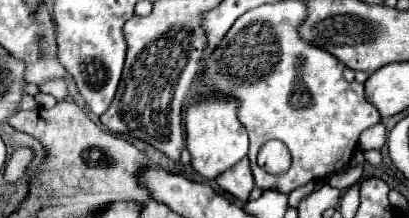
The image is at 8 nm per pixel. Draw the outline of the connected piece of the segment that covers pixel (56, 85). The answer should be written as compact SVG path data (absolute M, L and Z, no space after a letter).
M54 79L52 83L50 83L50 81L48 81L48 83L44 83L44 85L40 85L40 89L42 89L44 93L54 95L54 97L56 97L56 101L66 101L66 99L70 99L70 93L68 93L66 83L64 83L64 81L60 81L60 79Z

